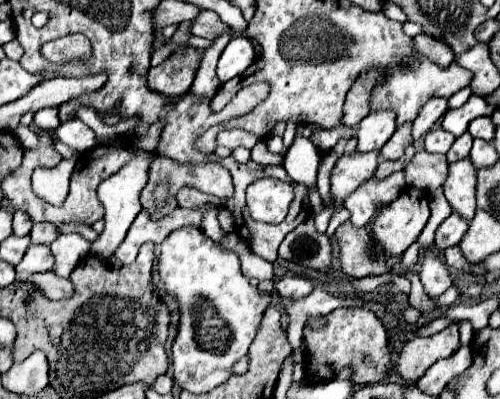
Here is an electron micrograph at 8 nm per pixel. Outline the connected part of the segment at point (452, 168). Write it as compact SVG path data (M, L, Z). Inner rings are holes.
M469 158L449 164L449 178L443 184L445 198L449 200L453 212L461 214L465 220L475 216L475 184L477 184L477 170Z

